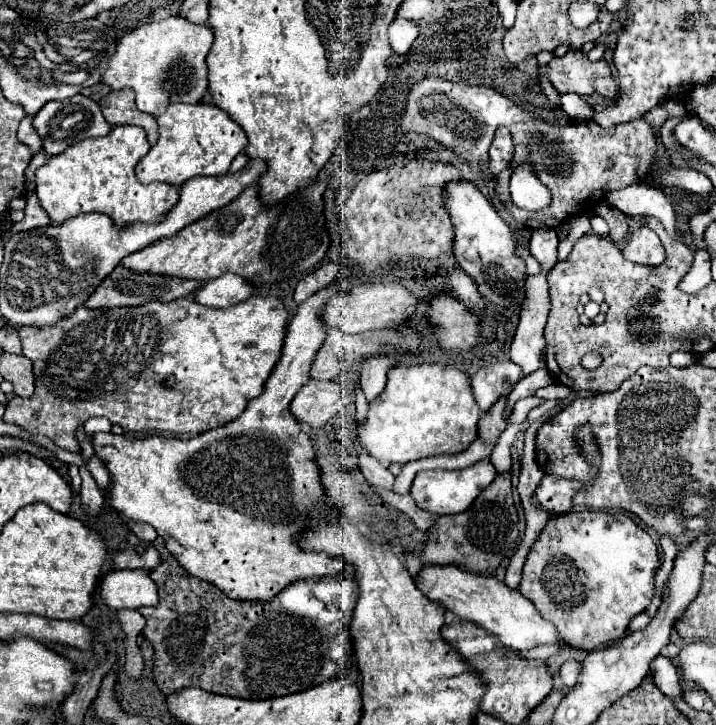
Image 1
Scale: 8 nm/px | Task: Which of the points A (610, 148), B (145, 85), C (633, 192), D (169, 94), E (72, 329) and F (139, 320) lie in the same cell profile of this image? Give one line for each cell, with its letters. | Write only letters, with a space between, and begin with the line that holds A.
A
B D
C
E F

